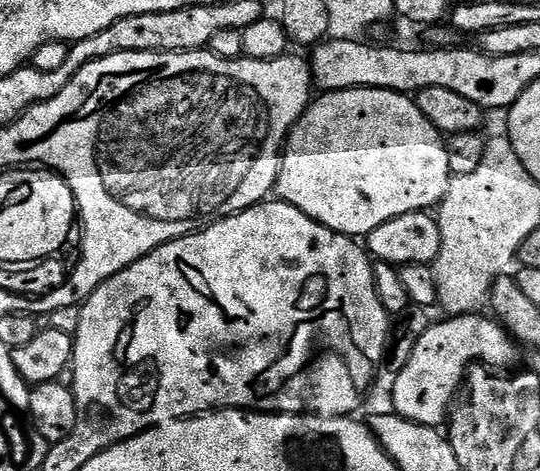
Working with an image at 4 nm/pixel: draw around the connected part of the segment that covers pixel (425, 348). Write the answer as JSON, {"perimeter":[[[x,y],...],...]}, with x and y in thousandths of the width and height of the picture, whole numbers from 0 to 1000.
{"perimeter":[[[869,665],[863,673],[831,673],[796,688],[794,699],[769,728],[754,779],[728,803],[726,875],[778,902],[817,907],[826,900],[835,862],[878,771],[913,788],[935,788],[957,766],[959,726],[943,713],[911,671]]]}

